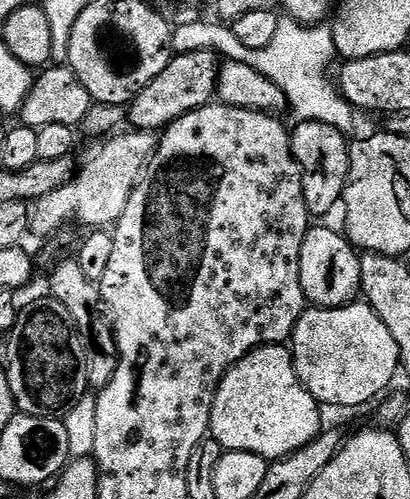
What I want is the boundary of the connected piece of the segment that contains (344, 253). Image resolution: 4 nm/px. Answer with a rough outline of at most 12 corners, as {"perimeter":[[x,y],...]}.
{"perimeter":[[309,227],[298,262],[305,301],[340,308],[362,292],[343,231]]}

